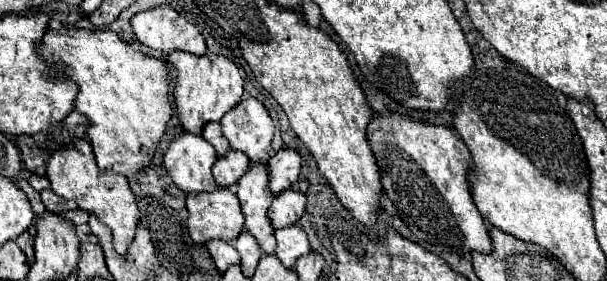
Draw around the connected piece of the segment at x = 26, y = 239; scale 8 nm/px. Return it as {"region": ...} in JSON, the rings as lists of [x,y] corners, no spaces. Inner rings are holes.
{"region":[[[29,226],[29,228],[17,238],[17,244],[19,244],[19,248],[25,252],[29,264],[35,262],[35,258],[33,258],[33,238],[35,238],[35,228],[33,228],[33,226]]]}

